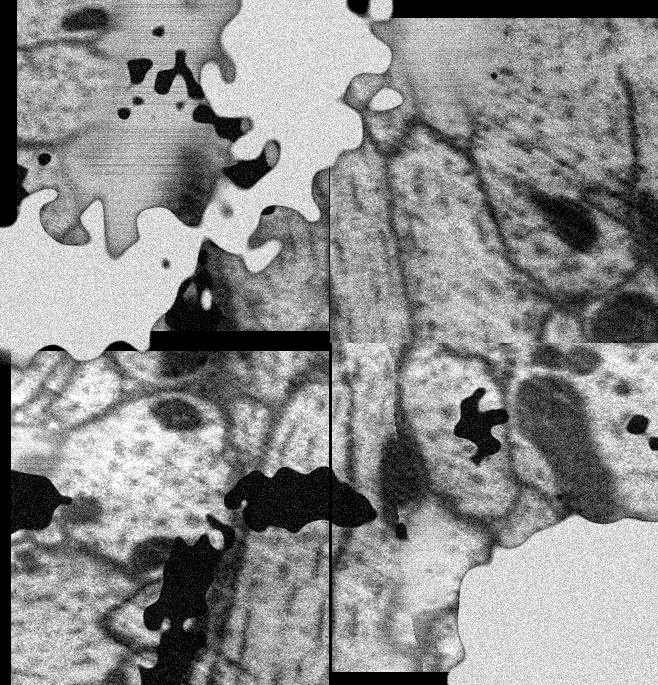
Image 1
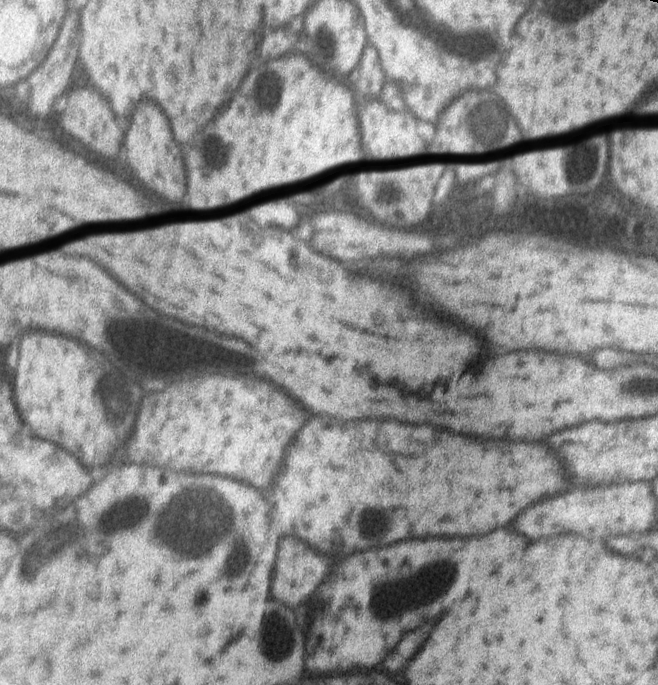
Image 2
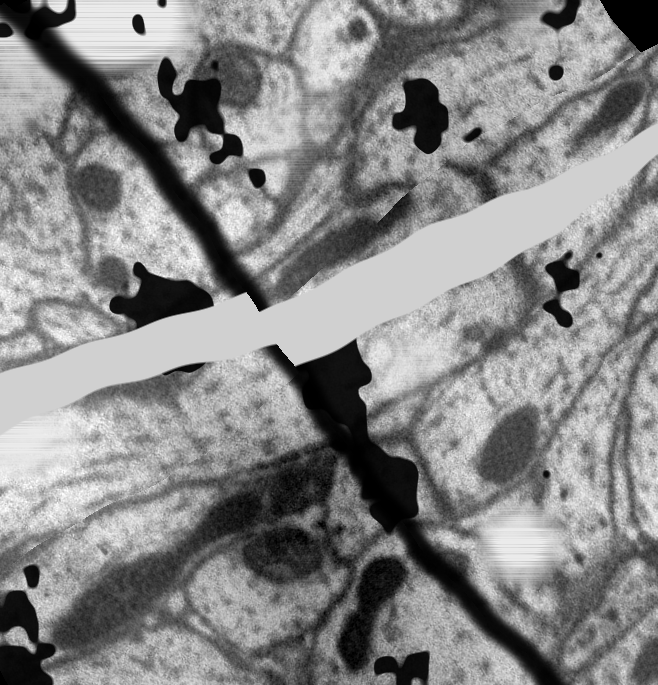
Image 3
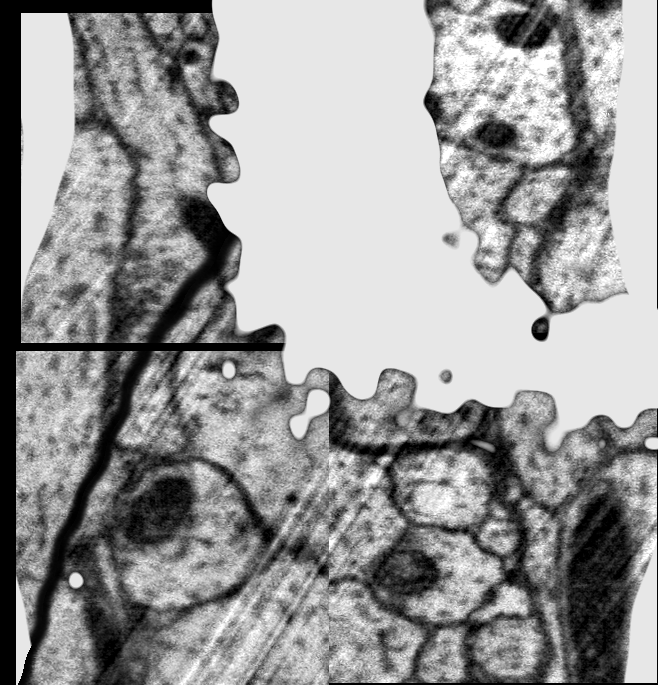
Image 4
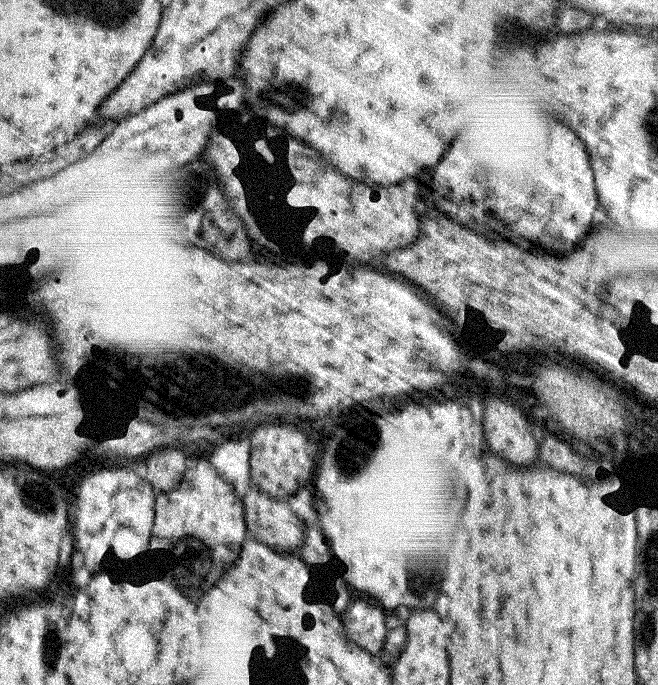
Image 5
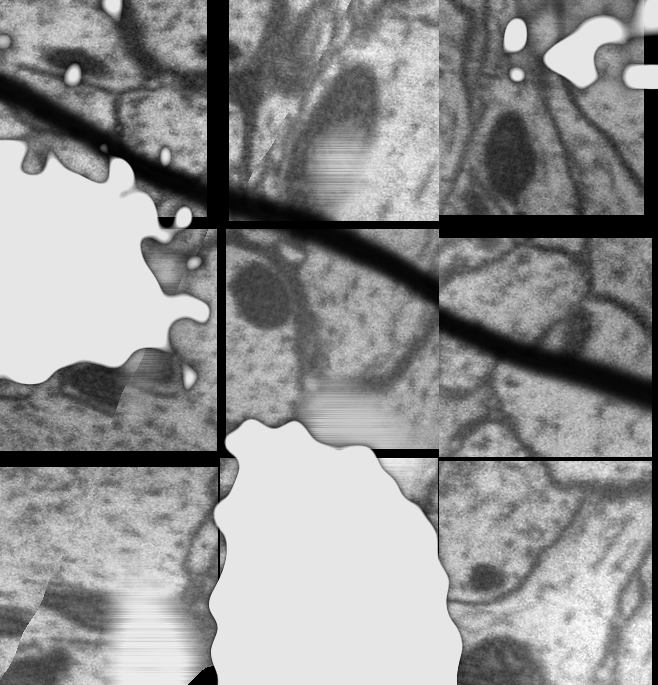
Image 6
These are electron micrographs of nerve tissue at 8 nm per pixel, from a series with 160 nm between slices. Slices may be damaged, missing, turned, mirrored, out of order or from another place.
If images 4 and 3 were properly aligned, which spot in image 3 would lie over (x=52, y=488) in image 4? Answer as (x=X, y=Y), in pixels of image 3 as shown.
(x=278, y=425)

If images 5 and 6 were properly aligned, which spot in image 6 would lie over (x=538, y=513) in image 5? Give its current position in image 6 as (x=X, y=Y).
(x=138, y=501)

